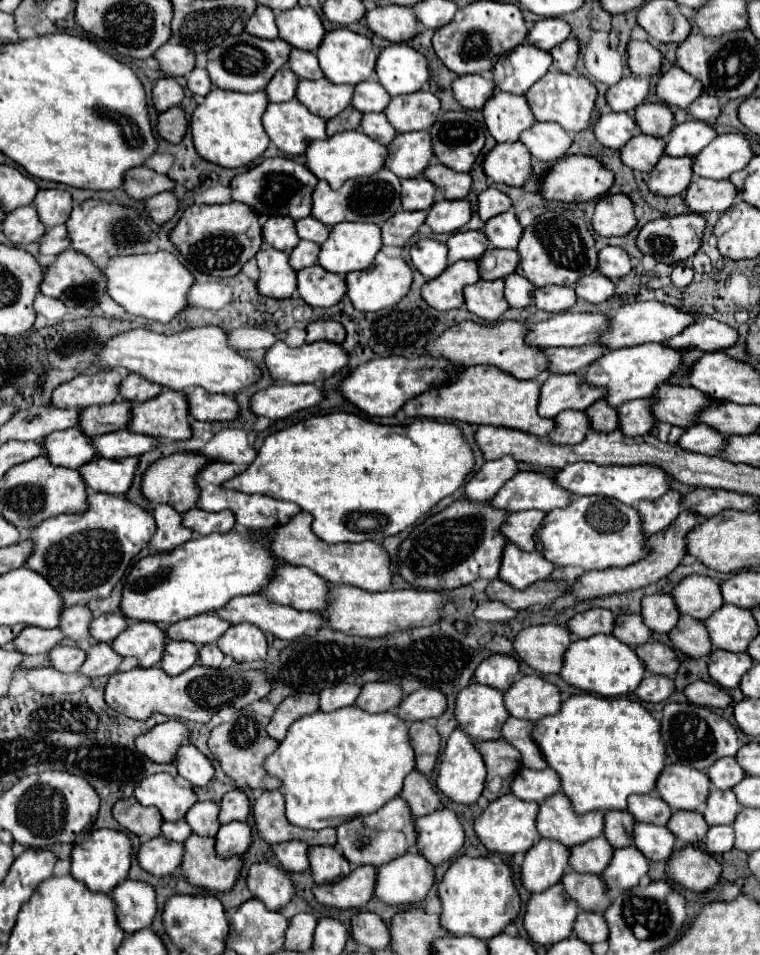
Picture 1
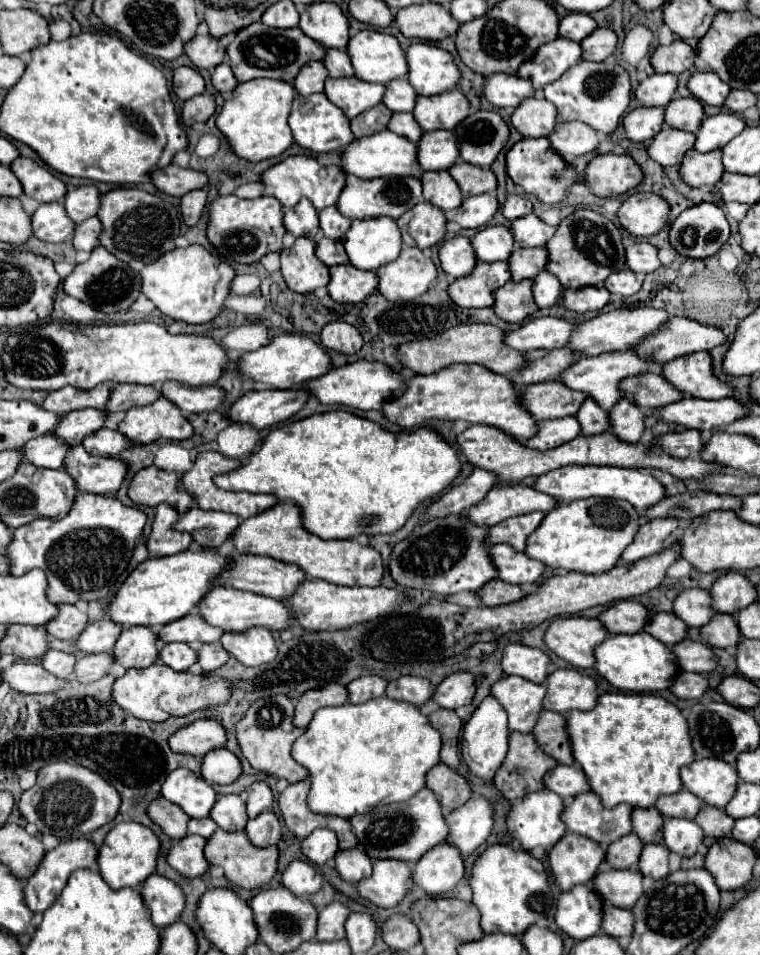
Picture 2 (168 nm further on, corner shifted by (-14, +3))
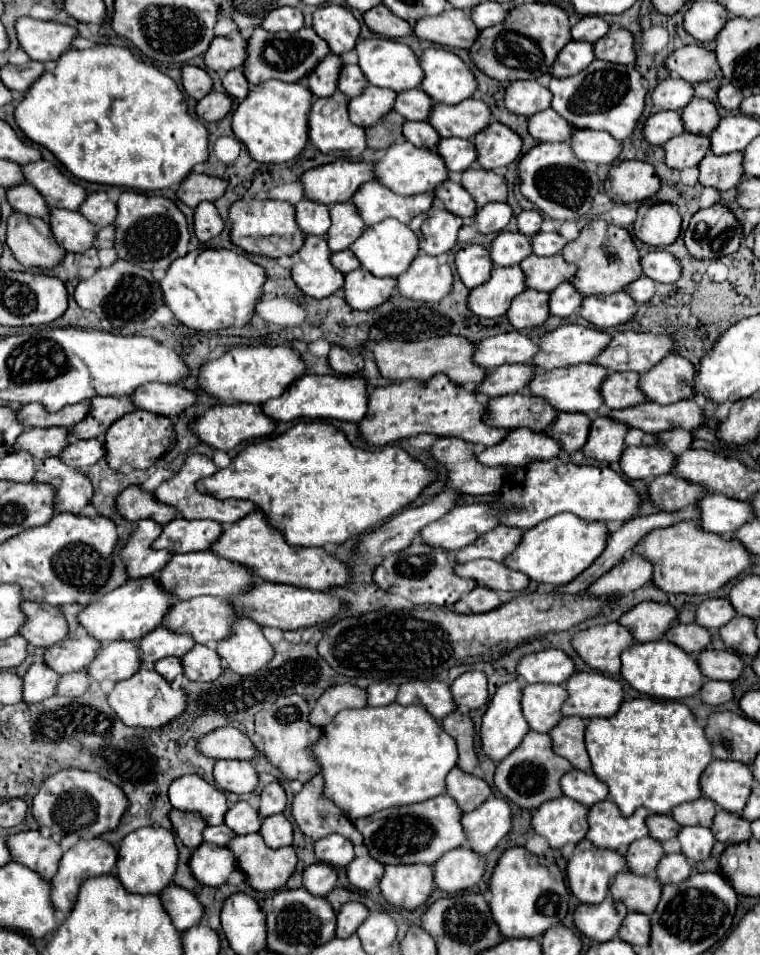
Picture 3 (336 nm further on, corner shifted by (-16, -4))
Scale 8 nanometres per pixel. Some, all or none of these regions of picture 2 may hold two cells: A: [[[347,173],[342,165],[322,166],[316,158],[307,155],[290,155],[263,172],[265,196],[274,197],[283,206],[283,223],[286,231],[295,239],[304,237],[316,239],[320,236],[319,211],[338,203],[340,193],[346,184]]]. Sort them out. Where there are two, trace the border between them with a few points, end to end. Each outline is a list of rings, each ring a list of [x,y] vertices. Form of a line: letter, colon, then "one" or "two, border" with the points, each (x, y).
A: two, border (284, 210), (291, 207), (301, 198), (306, 198), (319, 210)

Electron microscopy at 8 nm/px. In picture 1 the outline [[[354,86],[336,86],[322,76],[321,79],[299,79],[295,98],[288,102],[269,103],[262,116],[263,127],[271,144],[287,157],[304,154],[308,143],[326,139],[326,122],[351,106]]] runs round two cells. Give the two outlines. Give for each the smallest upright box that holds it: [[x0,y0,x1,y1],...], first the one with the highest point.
[[295,76,354,119],[261,98,328,157]]

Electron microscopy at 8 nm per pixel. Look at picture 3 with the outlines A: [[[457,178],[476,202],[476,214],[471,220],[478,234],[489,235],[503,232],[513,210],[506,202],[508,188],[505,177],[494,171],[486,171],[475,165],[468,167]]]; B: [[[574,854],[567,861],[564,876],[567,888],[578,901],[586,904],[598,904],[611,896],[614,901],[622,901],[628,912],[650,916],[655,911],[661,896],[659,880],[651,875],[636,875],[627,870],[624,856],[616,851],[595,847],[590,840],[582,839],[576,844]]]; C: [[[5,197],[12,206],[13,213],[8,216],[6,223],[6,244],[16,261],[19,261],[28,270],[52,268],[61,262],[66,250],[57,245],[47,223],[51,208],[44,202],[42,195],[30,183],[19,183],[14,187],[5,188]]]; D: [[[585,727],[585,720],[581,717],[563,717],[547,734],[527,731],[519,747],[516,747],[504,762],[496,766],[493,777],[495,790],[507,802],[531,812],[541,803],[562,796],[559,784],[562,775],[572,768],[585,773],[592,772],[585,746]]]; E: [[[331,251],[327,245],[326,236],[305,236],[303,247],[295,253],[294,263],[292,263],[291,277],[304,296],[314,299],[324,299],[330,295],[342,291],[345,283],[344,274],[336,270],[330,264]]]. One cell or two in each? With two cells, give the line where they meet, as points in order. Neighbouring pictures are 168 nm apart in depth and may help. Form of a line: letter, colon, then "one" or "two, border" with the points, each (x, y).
A: two, border (505, 202), (491, 201), (477, 209)
B: two, border (625, 869), (620, 870), (609, 882), (609, 895)
C: two, border (13, 211), (24, 212), (30, 216), (37, 216), (46, 220)
D: two, border (547, 734), (551, 742), (551, 748), (557, 754), (563, 756), (572, 767)
E: one

